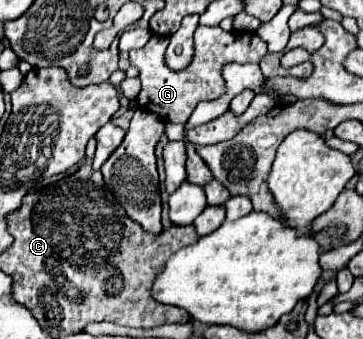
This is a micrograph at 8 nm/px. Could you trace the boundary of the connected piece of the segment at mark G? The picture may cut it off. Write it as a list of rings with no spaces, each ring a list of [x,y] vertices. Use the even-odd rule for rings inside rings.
[[[198,27],[194,35],[194,47],[196,55],[190,67],[184,71],[170,71],[164,67],[164,51],[168,47],[168,37],[152,35],[150,41],[136,51],[130,51],[130,63],[140,69],[140,81],[142,91],[138,95],[138,105],[146,111],[154,111],[164,121],[186,125],[188,117],[192,115],[194,107],[200,101],[212,101],[224,95],[226,85],[220,75],[220,69],[228,61],[236,63],[258,63],[266,55],[266,43],[256,33],[224,33],[220,27]],[[238,57],[238,59],[236,59]]]

